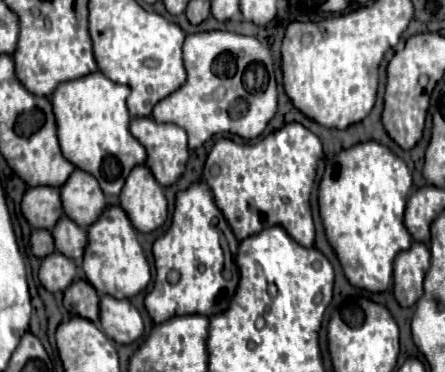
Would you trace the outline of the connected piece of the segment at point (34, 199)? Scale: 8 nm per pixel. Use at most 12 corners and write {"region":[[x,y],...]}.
{"region":[[27,188],[21,210],[33,228],[63,216],[59,188]]}

